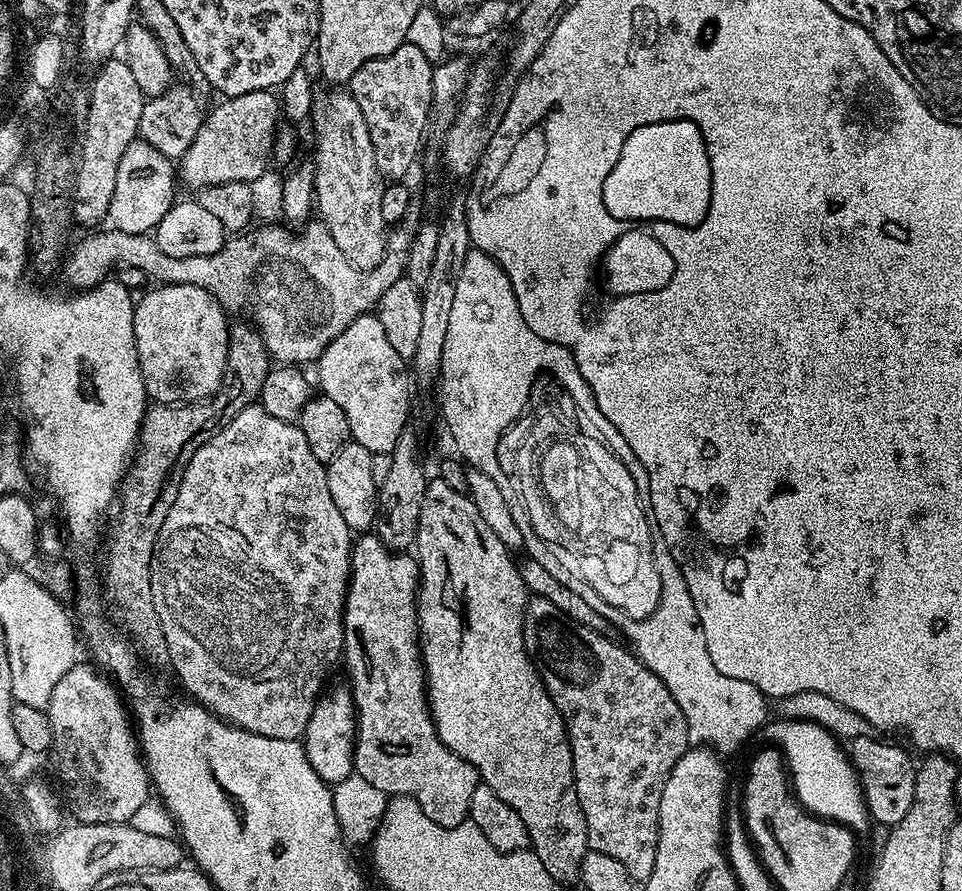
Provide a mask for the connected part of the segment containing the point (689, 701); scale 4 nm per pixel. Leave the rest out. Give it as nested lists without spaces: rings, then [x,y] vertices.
[[[653,539],[652,559],[655,560],[660,575],[660,601],[654,614],[650,614],[645,620],[631,621],[632,629],[629,630],[628,636],[636,643],[635,651],[644,661],[644,665],[664,683],[666,690],[670,690],[674,702],[678,702],[686,718],[689,741],[696,746],[707,746],[717,754],[732,752],[735,748],[742,747],[744,740],[751,738],[752,732],[759,733],[765,727],[770,716],[769,701],[764,693],[759,692],[750,682],[726,678],[726,674],[722,674],[718,666],[714,666],[710,650],[706,646],[706,634],[700,625],[698,610],[694,610],[694,598],[690,598],[690,586],[686,586],[686,578],[682,578],[682,570],[674,562],[664,540]]]

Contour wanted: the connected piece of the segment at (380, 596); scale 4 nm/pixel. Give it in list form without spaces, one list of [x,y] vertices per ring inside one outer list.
[[[364,534],[353,543],[352,569],[348,577],[348,590],[344,594],[344,649],[342,651],[342,665],[348,671],[352,679],[350,691],[352,693],[352,705],[356,708],[356,743],[354,745],[354,772],[376,786],[378,790],[392,796],[410,796],[414,802],[418,802],[420,809],[428,818],[435,821],[443,828],[453,828],[469,819],[469,806],[471,796],[481,783],[480,773],[470,762],[466,762],[458,754],[454,754],[440,741],[440,735],[436,733],[436,726],[432,723],[432,713],[428,710],[428,698],[424,683],[424,666],[420,658],[420,646],[418,643],[418,629],[416,627],[416,597],[421,586],[420,567],[411,555],[403,551],[393,551],[386,547],[376,534]]]

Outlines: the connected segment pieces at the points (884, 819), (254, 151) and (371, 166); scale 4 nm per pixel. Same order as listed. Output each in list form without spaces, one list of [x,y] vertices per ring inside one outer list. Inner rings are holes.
[[[869,734],[854,738],[850,742],[850,759],[864,788],[865,802],[871,819],[877,825],[880,823],[891,826],[906,818],[906,810],[910,810],[910,802],[914,802],[916,768],[914,760],[912,764],[911,758],[898,745],[875,740],[874,736]]]
[[[275,91],[238,94],[219,101],[221,104],[205,115],[198,134],[190,142],[186,154],[179,157],[178,176],[192,190],[215,184],[253,182],[268,168],[274,156],[274,139],[282,120],[282,109]]]
[[[348,90],[317,91],[312,98],[312,115],[310,125],[316,131],[316,194],[315,207],[319,219],[330,230],[330,238],[338,245],[338,250],[346,250],[346,258],[362,272],[370,271],[383,260],[386,241],[386,225],[382,218],[382,194],[386,182],[378,182],[381,176],[376,169],[374,146],[370,142],[370,130],[358,102]]]

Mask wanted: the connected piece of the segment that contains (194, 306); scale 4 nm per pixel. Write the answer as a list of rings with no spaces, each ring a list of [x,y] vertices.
[[[160,284],[152,287],[156,288],[149,287],[132,309],[145,393],[158,404],[179,406],[207,400],[220,389],[226,366],[230,320],[224,305],[198,286]]]

